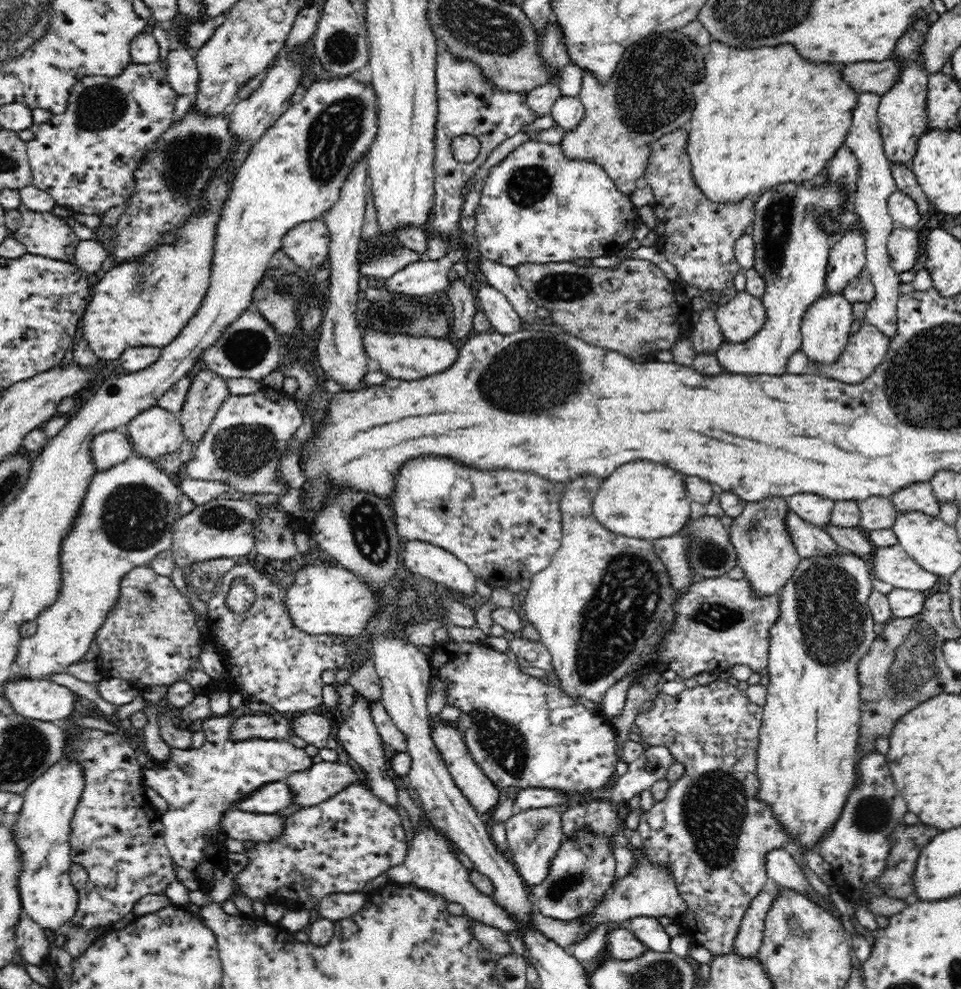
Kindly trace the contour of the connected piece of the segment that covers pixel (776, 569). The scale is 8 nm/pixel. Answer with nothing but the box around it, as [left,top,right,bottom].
[728,497,801,597]

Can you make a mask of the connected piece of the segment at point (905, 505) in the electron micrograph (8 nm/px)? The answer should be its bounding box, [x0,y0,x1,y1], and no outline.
[889,482,941,516]

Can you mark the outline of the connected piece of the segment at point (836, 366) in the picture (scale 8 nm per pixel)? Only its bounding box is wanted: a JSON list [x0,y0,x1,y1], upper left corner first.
[809,322,891,385]

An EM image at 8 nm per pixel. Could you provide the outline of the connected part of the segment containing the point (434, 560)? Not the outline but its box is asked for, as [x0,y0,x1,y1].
[403,540,476,596]

